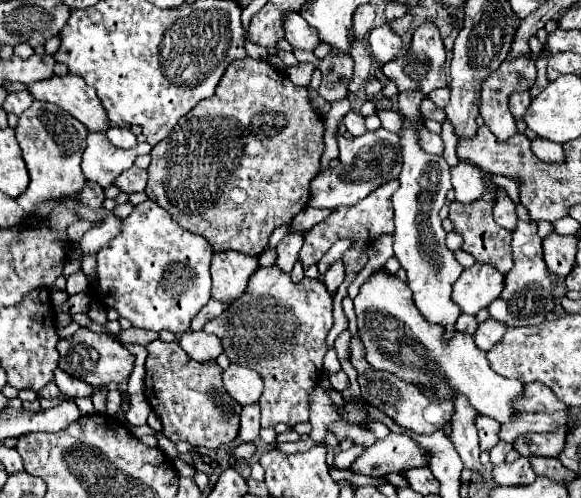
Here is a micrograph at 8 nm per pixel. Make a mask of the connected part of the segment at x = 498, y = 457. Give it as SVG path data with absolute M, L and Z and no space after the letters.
M499 441L499 443L489 451L489 455L491 455L491 463L493 463L493 465L501 465L511 449L513 449L511 443L503 443L503 441Z

